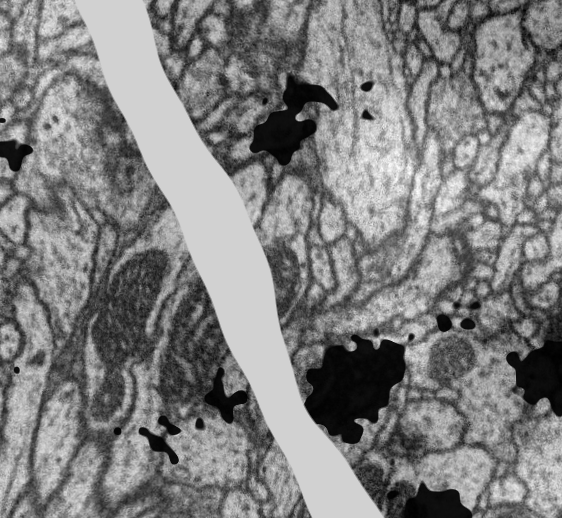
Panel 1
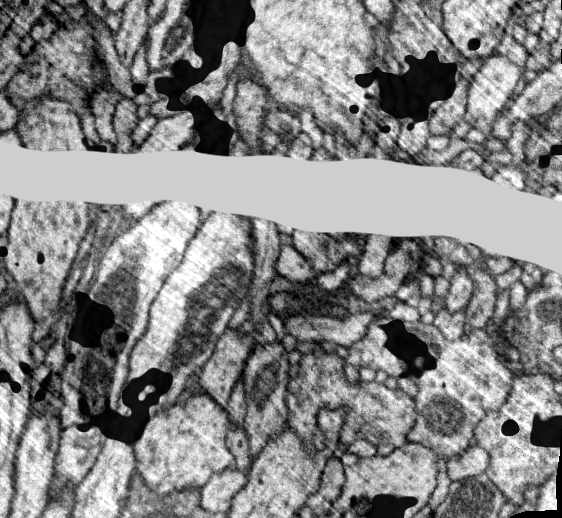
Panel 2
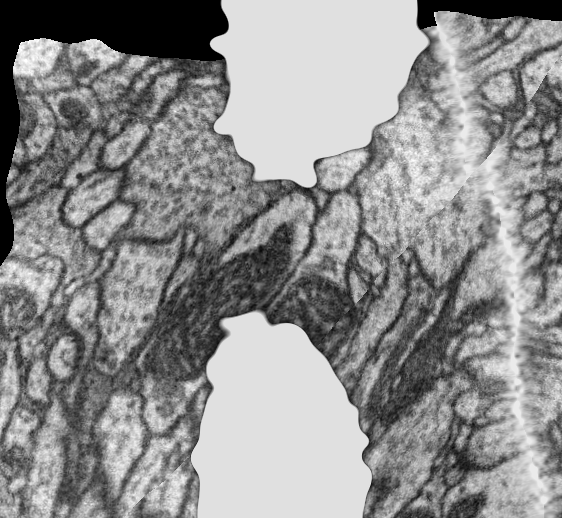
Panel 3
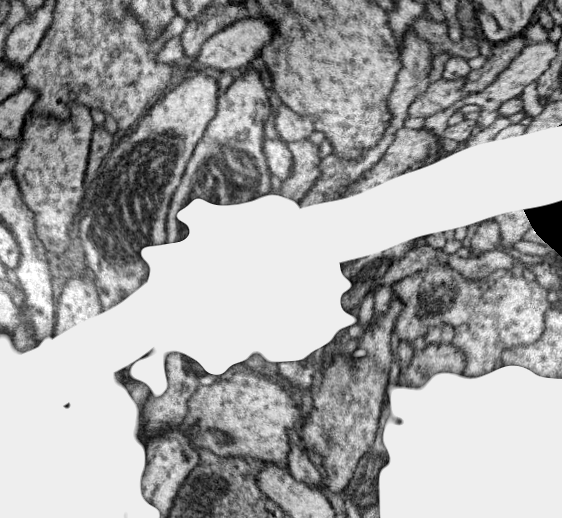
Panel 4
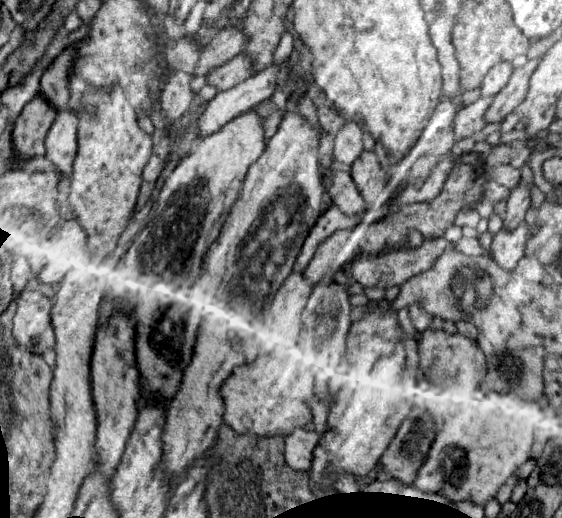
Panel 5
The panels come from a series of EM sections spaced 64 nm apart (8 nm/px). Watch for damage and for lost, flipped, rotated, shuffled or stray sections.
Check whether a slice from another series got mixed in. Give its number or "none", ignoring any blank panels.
none

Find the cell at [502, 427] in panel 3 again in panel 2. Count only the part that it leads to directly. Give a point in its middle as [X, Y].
[383, 416]

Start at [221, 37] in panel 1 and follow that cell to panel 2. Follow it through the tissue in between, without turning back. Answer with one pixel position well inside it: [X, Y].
[156, 5]

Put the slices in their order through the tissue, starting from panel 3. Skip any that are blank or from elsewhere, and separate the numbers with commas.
3, 4, 1, 5, 2

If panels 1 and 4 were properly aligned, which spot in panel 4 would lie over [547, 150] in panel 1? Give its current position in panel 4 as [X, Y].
[541, 73]

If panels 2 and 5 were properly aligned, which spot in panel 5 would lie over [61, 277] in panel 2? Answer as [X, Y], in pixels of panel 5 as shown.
[120, 208]

